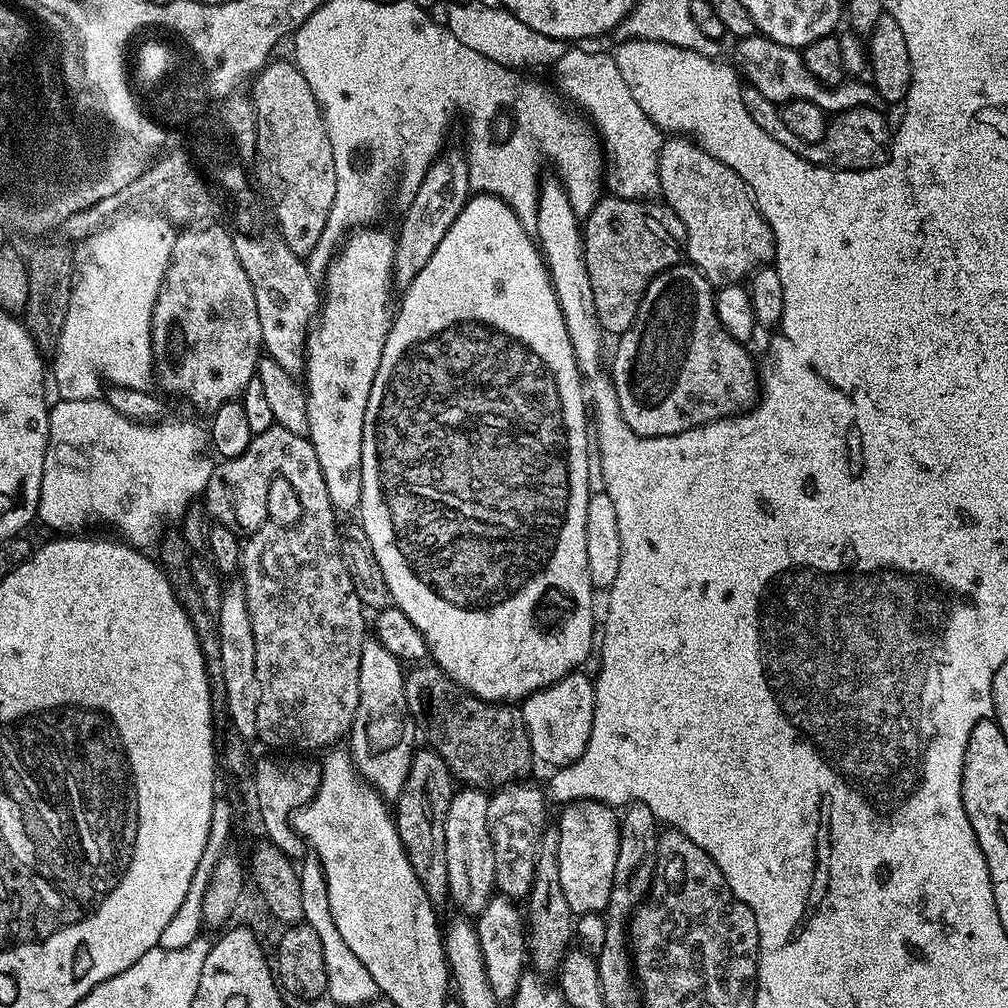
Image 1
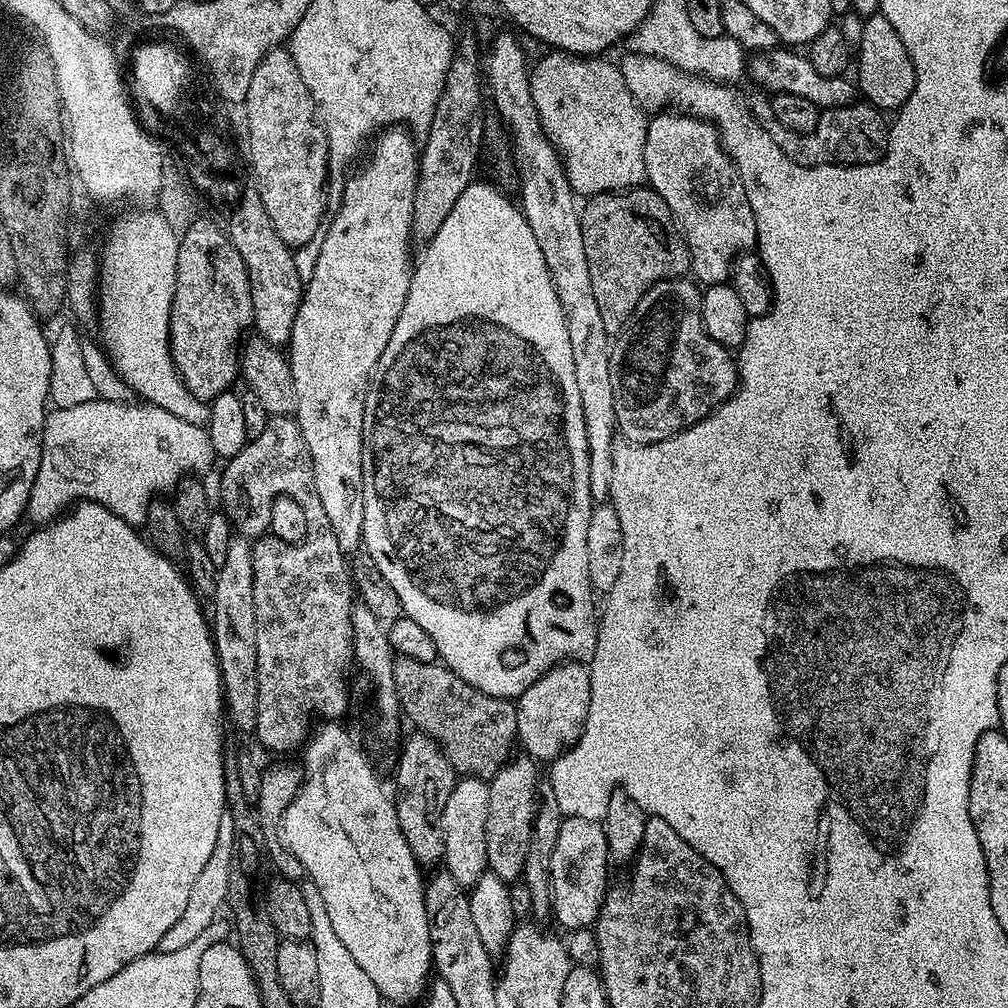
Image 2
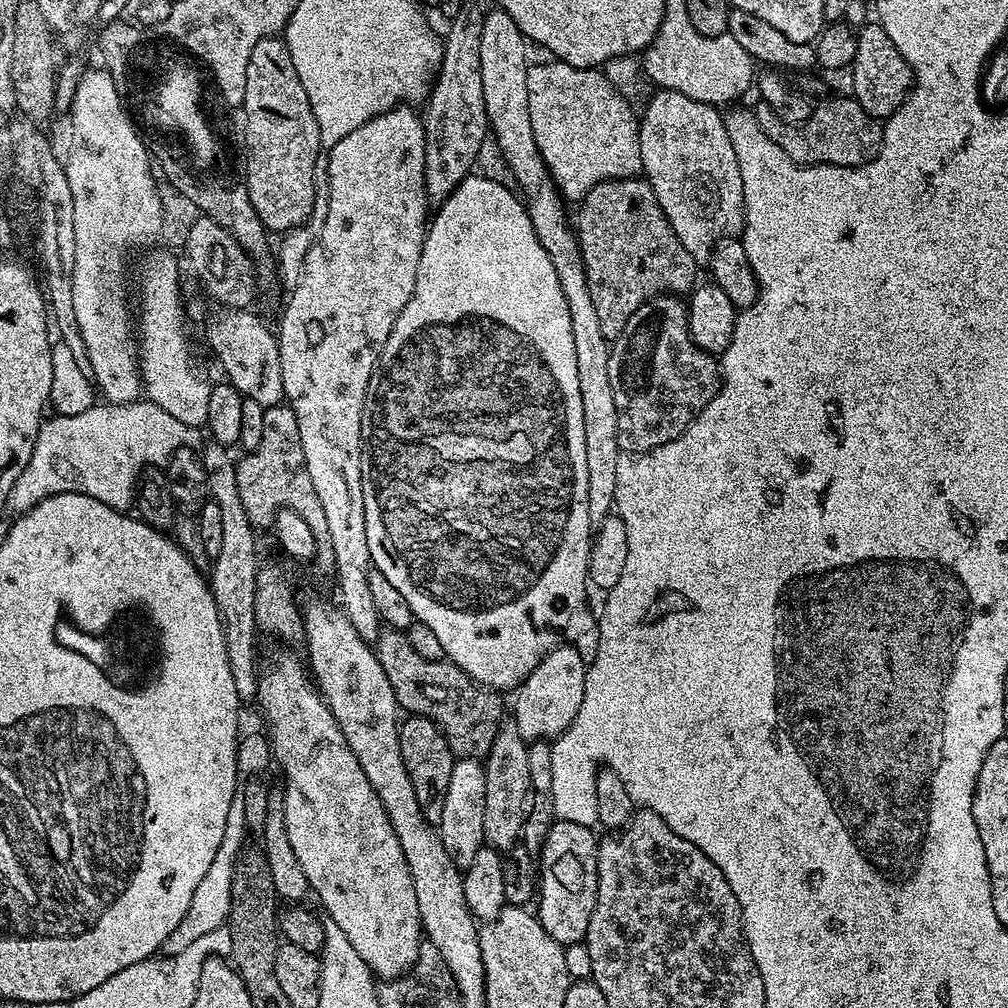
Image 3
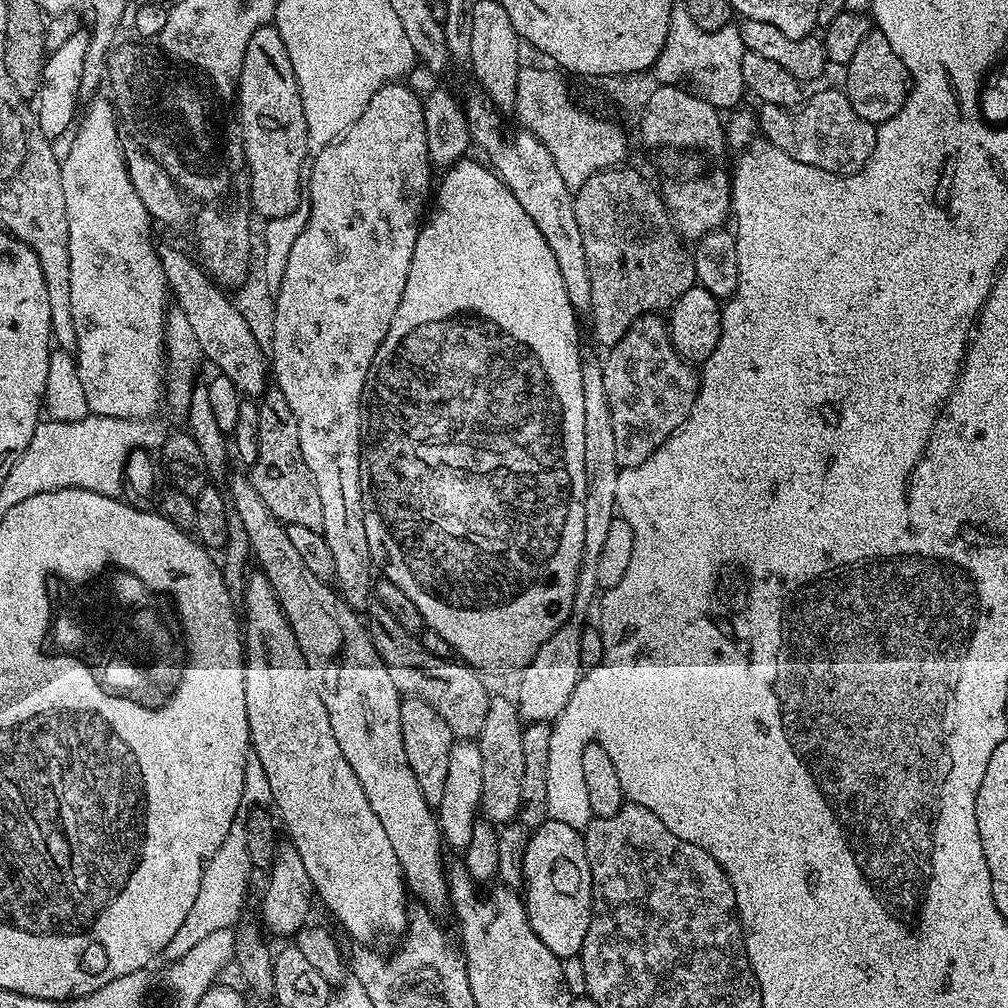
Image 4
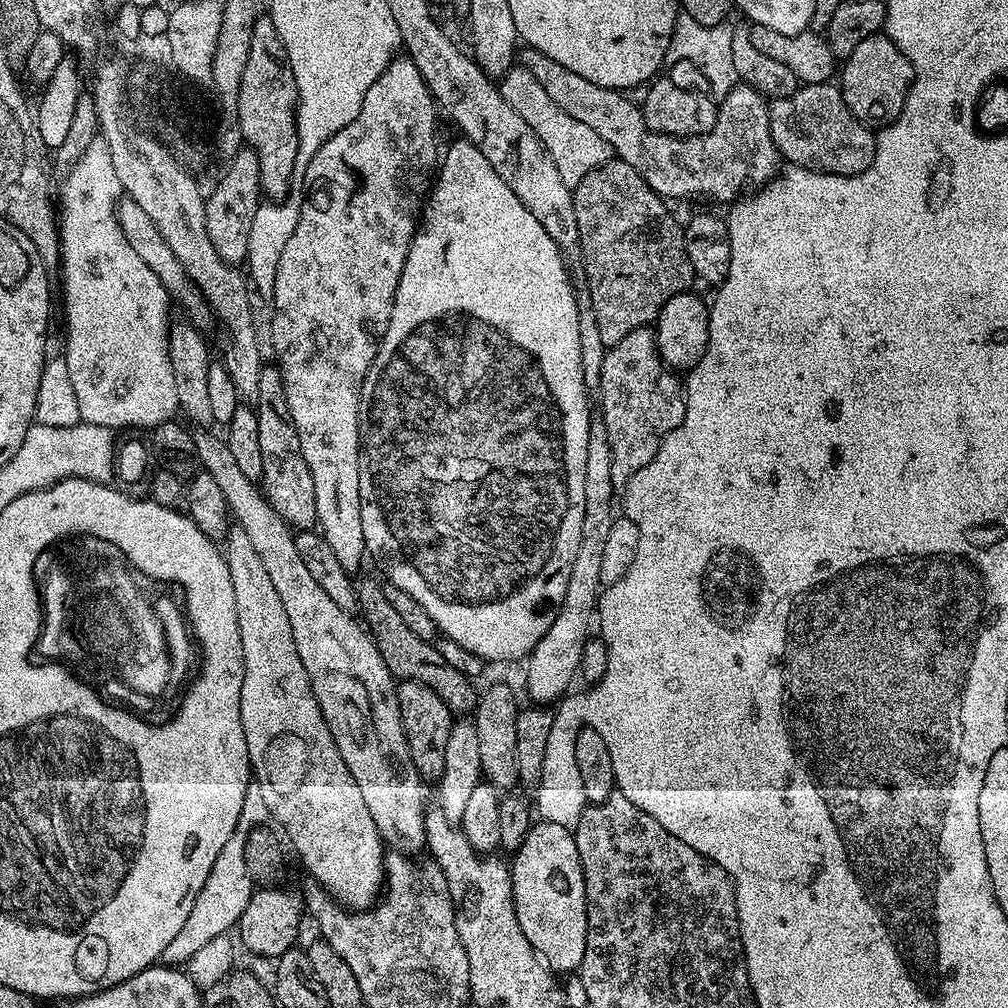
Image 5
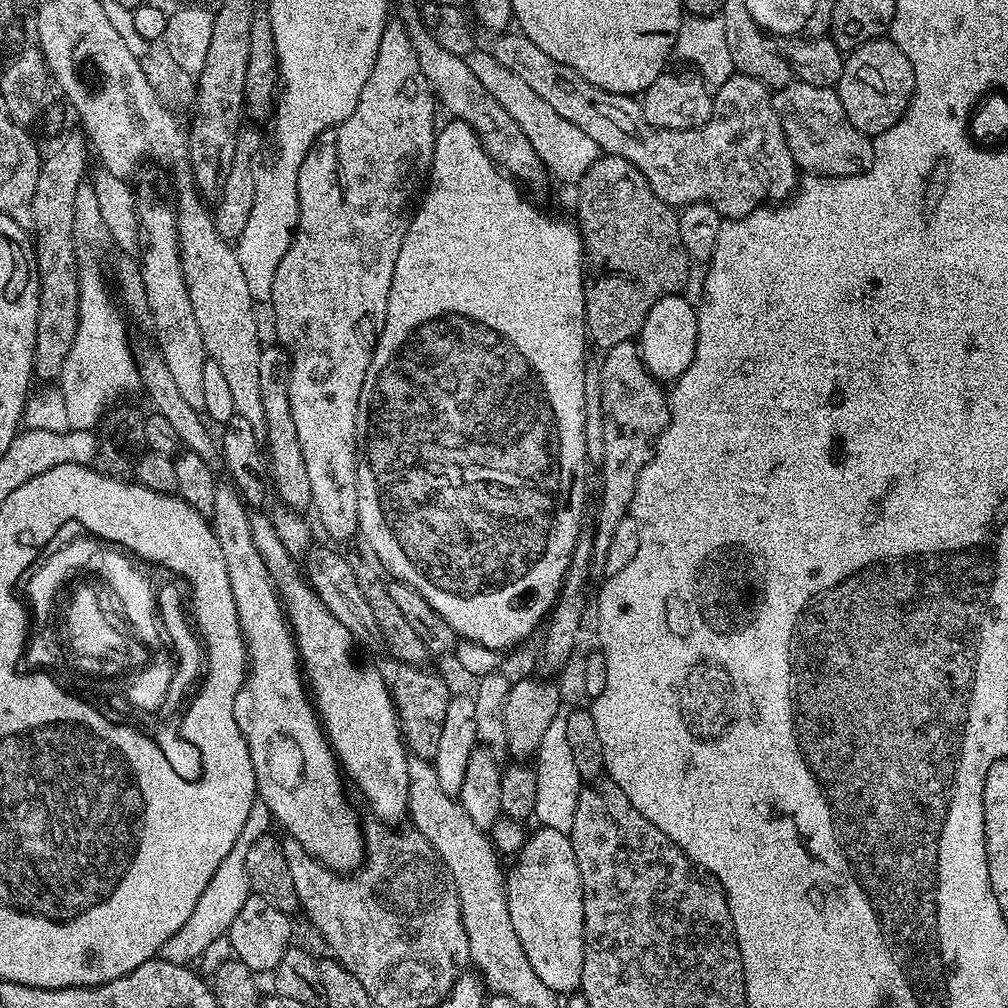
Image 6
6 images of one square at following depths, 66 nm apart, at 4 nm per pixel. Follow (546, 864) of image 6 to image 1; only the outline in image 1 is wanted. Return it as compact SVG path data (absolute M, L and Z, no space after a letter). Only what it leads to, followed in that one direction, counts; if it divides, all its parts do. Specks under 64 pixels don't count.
M598 800L573 802L561 812L564 813L558 821L558 882L562 882L562 894L576 916L603 913L614 886L614 866L618 866L620 822L617 813Z

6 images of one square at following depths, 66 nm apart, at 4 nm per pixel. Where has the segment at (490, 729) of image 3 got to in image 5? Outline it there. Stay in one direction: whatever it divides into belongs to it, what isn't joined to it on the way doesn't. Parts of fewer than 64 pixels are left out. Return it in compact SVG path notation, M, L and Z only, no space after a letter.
M372 580L359 581L356 584L356 603L364 627L378 646L378 654L382 654L382 662L386 662L397 681L417 680L430 686L430 690L434 690L434 694L438 694L438 698L442 698L442 702L446 702L446 706L454 714L468 714L475 709L478 692L472 689L473 681L454 670L454 666L450 666L450 662L446 662L446 658L438 654L436 647L429 641L418 638L418 634L413 634L403 624L402 617L386 599L383 583L375 584Z

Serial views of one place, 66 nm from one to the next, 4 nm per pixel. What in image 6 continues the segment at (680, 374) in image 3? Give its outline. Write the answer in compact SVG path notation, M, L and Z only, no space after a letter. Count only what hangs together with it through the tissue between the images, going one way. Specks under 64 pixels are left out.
M632 340L603 353L601 370L602 414L605 416L605 458L599 466L600 501L604 520L618 520L629 515L634 502L634 490L640 487L640 476L652 460L657 440L670 419L670 396L663 392L661 381L646 370L640 349Z

